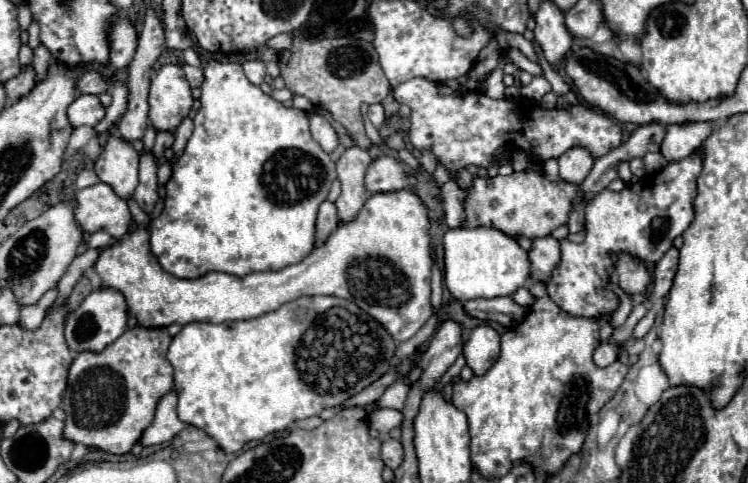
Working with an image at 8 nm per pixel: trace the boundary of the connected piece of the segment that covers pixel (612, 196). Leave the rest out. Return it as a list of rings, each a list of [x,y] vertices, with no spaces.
[[[691,153],[689,157],[673,161],[653,175],[645,175],[639,183],[627,185],[619,193],[613,193],[611,189],[597,193],[585,207],[585,241],[581,245],[573,245],[565,239],[561,241],[561,261],[553,269],[551,281],[547,283],[549,297],[561,309],[577,317],[611,315],[617,309],[619,299],[607,289],[607,269],[615,263],[619,251],[627,251],[643,259],[649,269],[655,267],[655,263],[673,245],[673,239],[693,221],[697,177],[703,167],[701,163],[703,155]]]

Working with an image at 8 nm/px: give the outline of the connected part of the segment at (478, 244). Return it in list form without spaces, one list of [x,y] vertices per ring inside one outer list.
[[[449,229],[445,233],[445,285],[459,301],[513,295],[531,277],[529,255],[519,243],[495,229]]]

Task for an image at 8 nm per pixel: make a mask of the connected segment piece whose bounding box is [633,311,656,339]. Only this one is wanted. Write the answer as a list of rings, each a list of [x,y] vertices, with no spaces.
[[[649,311],[649,313],[637,323],[637,327],[633,329],[633,337],[635,337],[635,339],[643,339],[643,337],[649,333],[649,329],[653,327],[653,321],[655,321],[655,318],[655,311]]]

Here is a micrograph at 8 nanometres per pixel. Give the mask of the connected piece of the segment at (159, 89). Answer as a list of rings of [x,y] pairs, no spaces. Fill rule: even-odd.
[[[163,65],[151,79],[149,121],[157,131],[175,131],[191,111],[193,97],[179,65]]]

